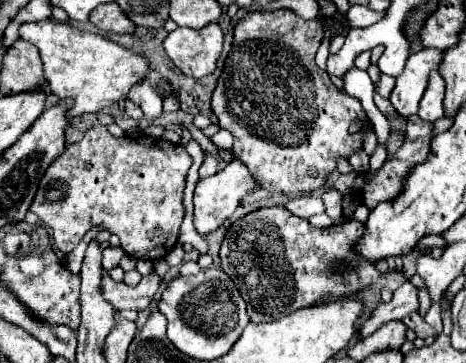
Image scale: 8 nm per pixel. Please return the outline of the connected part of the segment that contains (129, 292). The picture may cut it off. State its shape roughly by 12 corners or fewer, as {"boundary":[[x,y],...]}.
{"boundary":[[104,275],[104,299],[118,311],[148,309],[158,275],[136,287]]}

